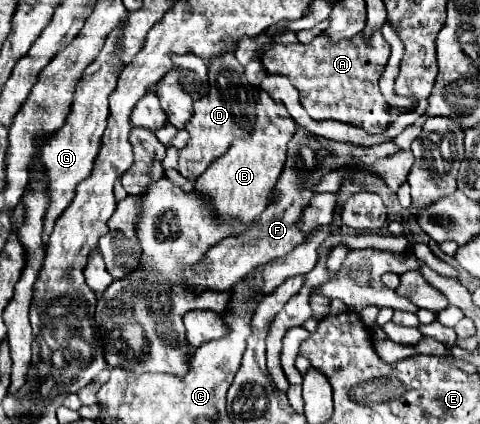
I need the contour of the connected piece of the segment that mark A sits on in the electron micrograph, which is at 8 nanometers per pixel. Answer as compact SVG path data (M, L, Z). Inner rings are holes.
M379 29L367 41L363 41L363 33L359 33L347 43L333 43L321 33L307 45L273 45L261 57L267 73L283 75L297 87L301 105L309 117L363 127L367 133L383 133L387 125L395 121L395 109L385 103L377 85L387 59L389 45Z

